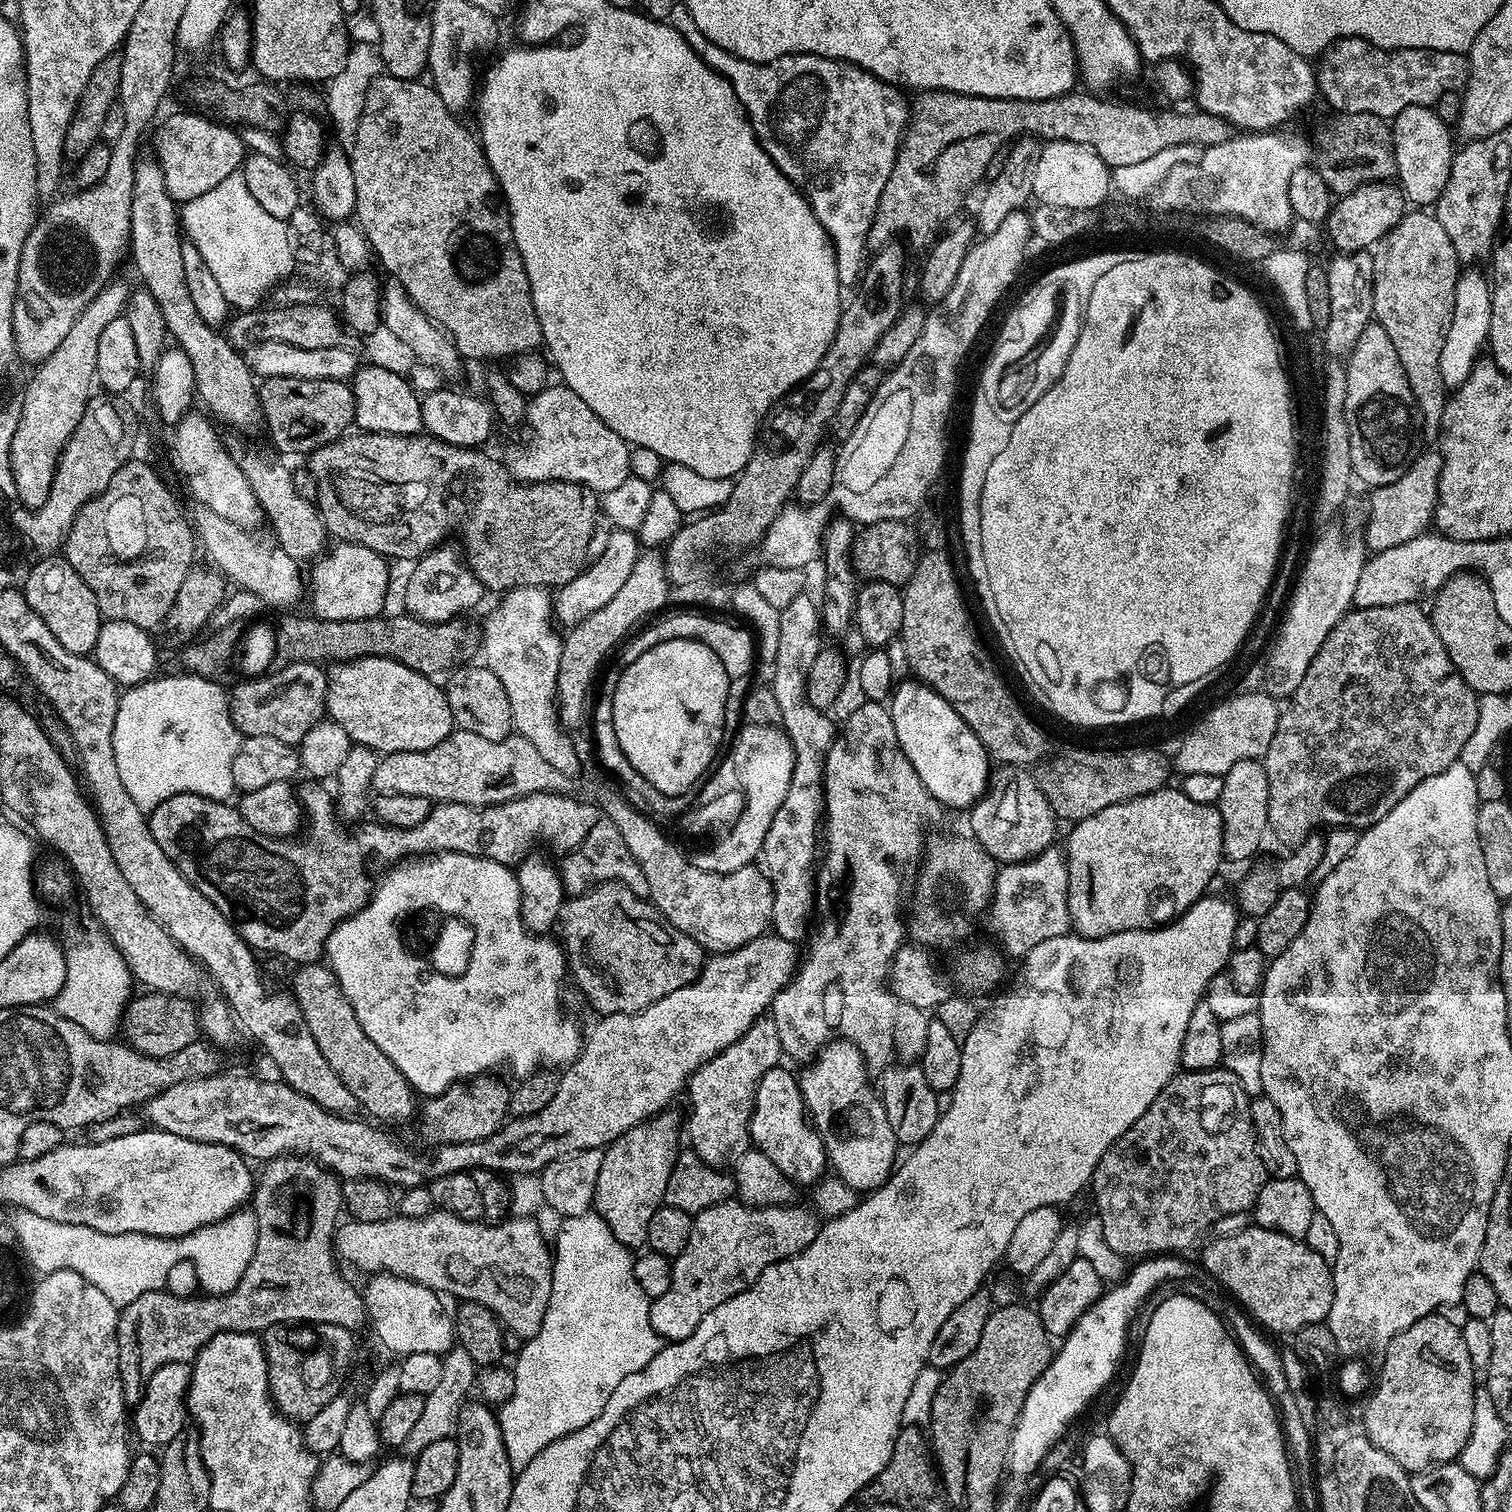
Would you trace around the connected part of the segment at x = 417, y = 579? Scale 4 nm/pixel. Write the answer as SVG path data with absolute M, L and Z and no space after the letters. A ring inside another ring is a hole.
M441 546L427 552L411 565L412 573L404 584L404 604L407 615L422 622L441 624L463 617L486 595L484 584L472 573L461 549Z

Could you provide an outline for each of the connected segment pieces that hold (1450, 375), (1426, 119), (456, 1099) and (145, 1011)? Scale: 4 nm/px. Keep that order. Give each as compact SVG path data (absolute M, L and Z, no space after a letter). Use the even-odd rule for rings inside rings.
M1464 270L1459 273L1457 286L1454 287L1454 312L1448 333L1442 345L1441 374L1442 382L1448 390L1455 390L1470 374L1470 370L1481 359L1488 343L1490 314L1492 313L1492 290L1489 281L1476 270Z
M1406 106L1406 110L1402 110L1398 115L1392 117L1390 127L1394 142L1394 158L1396 159L1395 179L1398 181L1400 191L1404 193L1405 201L1412 206L1435 205L1436 199L1442 194L1442 190L1450 178L1450 166L1454 155L1452 136L1448 133L1450 124L1443 121L1442 118L1438 118L1433 107Z
M483 1075L471 1081L472 1092L468 1086L453 1086L441 1096L423 1101L424 1132L433 1140L431 1142L433 1145L478 1142L490 1138L504 1127L506 1117L509 1115L510 1088L492 1079L496 1078Z
M151 990L142 994L129 1001L121 1020L120 1034L129 1047L150 1057L169 1057L199 1041L199 1009L189 997Z

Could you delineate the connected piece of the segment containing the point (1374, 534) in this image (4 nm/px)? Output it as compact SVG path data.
M1421 451L1406 470L1406 474L1398 478L1398 482L1371 489L1372 497L1368 500L1368 525L1364 528L1365 541L1363 540L1368 548L1370 546L1372 550L1381 552L1390 546L1410 542L1410 538L1425 535L1429 531L1436 514L1436 500L1440 497L1438 482L1443 461L1439 451Z

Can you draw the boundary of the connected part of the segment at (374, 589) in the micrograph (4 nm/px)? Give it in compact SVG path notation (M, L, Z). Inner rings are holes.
M336 542L332 545L311 565L312 577L309 575L306 580L306 588L310 593L310 600L312 596L312 610L311 615L319 620L358 620L358 619L370 619L372 617L379 617L385 610L384 608L384 595L388 592L388 567L390 567L389 561L377 554L374 550L370 550L366 546L361 544L345 544L343 542Z

